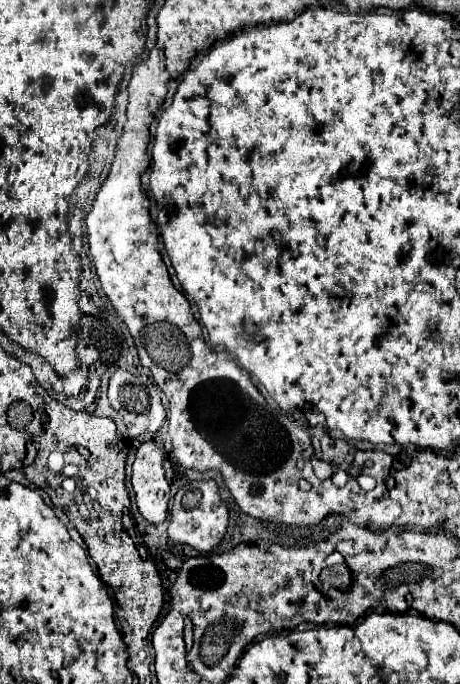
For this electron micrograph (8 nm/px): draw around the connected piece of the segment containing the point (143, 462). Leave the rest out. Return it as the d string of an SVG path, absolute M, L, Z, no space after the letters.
M154 441L142 443L136 451L130 477L136 493L136 505L142 517L152 525L160 525L166 519L170 501L170 485L166 481L162 461L164 453Z

